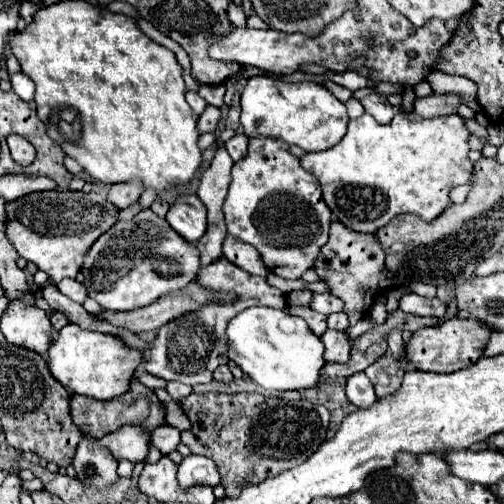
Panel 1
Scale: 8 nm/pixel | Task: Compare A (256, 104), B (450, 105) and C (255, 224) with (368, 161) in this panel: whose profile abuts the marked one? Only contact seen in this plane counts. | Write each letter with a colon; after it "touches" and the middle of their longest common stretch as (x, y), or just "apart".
A: touches (333, 145)
B: touches (433, 117)
C: touches (319, 186)

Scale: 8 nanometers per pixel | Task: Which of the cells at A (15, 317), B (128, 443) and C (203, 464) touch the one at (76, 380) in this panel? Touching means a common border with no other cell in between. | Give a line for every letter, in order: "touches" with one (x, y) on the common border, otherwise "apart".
A: touches (50, 344)
B: apart
C: apart

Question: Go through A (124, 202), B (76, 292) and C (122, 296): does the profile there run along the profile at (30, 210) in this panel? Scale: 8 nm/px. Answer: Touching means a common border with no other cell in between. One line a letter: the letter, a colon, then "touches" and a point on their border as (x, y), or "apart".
A: touches (111, 203)
B: touches (64, 278)
C: touches (93, 241)

